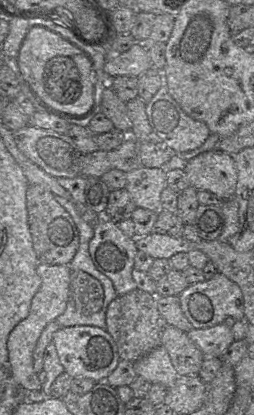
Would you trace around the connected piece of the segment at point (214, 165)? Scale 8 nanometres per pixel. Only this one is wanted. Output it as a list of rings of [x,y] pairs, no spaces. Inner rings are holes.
[[[219,149],[204,152],[187,161],[184,172],[197,191],[209,192],[221,200],[235,195],[238,173],[231,154]]]

